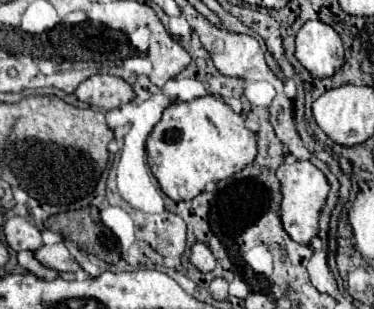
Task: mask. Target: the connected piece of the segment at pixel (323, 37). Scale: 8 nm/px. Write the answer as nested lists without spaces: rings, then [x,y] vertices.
[[[310,20],[300,28],[294,56],[314,80],[328,78],[346,64],[340,36],[320,20]]]

